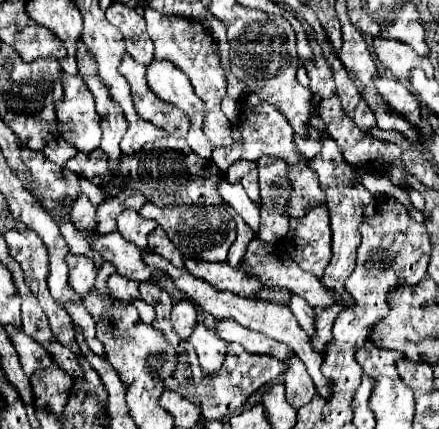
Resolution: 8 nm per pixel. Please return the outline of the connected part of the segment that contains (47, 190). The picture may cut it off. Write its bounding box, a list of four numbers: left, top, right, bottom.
[22,152,80,210]

